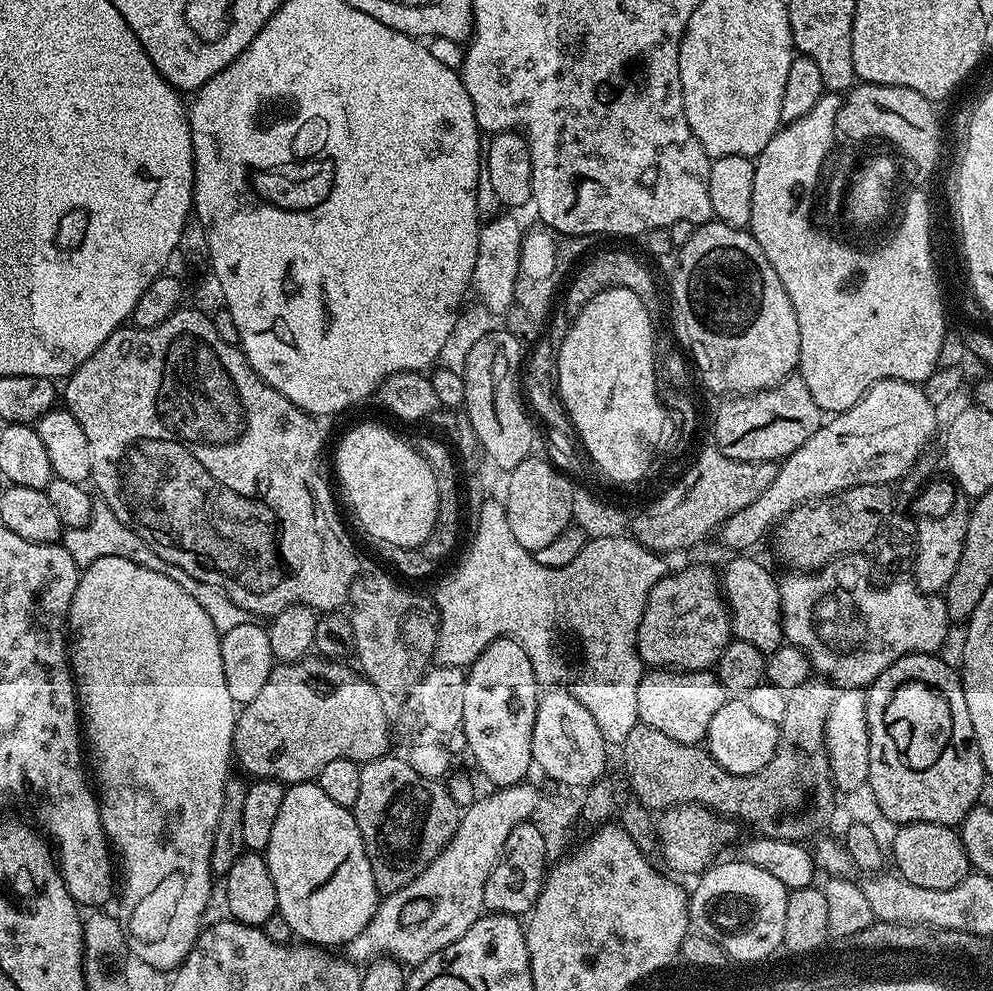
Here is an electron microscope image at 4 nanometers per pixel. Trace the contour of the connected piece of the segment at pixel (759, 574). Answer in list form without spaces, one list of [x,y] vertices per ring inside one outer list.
[[[736,554],[732,561],[722,568],[722,591],[732,618],[733,637],[742,642],[750,642],[750,646],[758,646],[765,654],[778,650],[785,643],[784,623],[780,621],[780,586],[777,577],[772,577],[756,560],[751,560],[751,555]]]

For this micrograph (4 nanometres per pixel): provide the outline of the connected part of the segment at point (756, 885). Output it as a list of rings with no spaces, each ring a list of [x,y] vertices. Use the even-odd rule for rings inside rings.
[[[736,858],[725,864],[712,864],[707,871],[699,874],[696,881],[696,889],[691,889],[688,901],[688,918],[691,927],[699,935],[718,942],[729,961],[741,960],[744,966],[774,956],[777,941],[784,940],[786,934],[786,902],[789,894],[789,889],[784,888],[774,874],[766,874],[766,870],[758,870],[758,866],[747,864],[743,858]]]

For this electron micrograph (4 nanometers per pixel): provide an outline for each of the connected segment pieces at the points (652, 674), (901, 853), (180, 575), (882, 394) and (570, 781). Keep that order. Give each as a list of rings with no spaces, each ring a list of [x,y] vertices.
[[[648,670],[638,684],[639,723],[662,730],[674,742],[699,745],[707,737],[710,718],[722,710],[725,699],[724,687],[711,671]]]
[[[918,822],[905,824],[895,829],[896,837],[890,844],[890,856],[896,859],[895,871],[914,886],[932,890],[946,890],[956,886],[970,873],[968,855],[955,827],[946,824]]]
[[[103,502],[93,503],[90,522],[86,522],[86,526],[81,528],[67,529],[63,533],[62,543],[66,550],[70,550],[70,558],[74,558],[74,562],[82,570],[98,562],[98,558],[113,556],[126,558],[130,562],[138,562],[138,566],[146,566],[146,570],[166,574],[166,578],[172,578],[174,582],[178,582],[178,586],[182,586],[182,590],[186,590],[186,594],[190,594],[198,602],[198,606],[202,606],[202,610],[210,614],[210,622],[214,622],[217,632],[221,634],[234,630],[234,626],[253,623],[254,617],[246,610],[239,608],[225,592],[218,590],[218,586],[210,586],[210,582],[198,582],[198,578],[186,574],[186,570],[182,570],[177,564],[166,562],[166,558],[159,556],[145,540],[138,538],[134,530],[118,522],[114,510],[110,510]]]
[[[879,380],[850,410],[835,413],[829,422],[821,423],[820,428],[794,450],[794,454],[785,456],[779,461],[778,478],[762,490],[762,494],[746,510],[738,510],[738,514],[731,516],[722,529],[724,544],[732,550],[752,550],[764,535],[771,533],[773,528],[788,513],[799,508],[801,504],[811,504],[814,500],[821,500],[824,496],[833,496],[839,492],[850,490],[854,486],[867,484],[895,485],[903,480],[916,461],[925,455],[924,447],[932,440],[936,432],[937,405],[928,400],[925,389],[919,383],[911,380]]]
[[[564,688],[545,691],[539,697],[536,706],[534,733],[531,735],[531,754],[535,767],[539,768],[554,782],[570,788],[586,790],[603,779],[606,768],[606,758],[599,750],[604,744],[598,724],[590,714],[588,708],[580,703],[575,693],[566,692]]]

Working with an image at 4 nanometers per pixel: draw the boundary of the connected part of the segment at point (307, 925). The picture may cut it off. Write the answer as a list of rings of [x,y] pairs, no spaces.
[[[309,782],[285,787],[282,806],[278,809],[278,819],[274,821],[274,831],[270,834],[270,846],[266,853],[266,859],[268,869],[270,870],[270,878],[274,878],[278,914],[282,918],[286,918],[286,923],[289,924],[293,937],[299,938],[301,941],[313,946],[332,946],[328,944],[346,946],[358,934],[362,934],[362,930],[368,925],[372,915],[376,913],[376,905],[378,903],[376,883],[374,882],[374,874],[370,870],[370,862],[366,858],[366,850],[362,842],[362,834],[358,830],[356,817],[349,809],[338,806],[338,802],[334,802],[330,799],[330,797],[320,789],[319,783]]]

